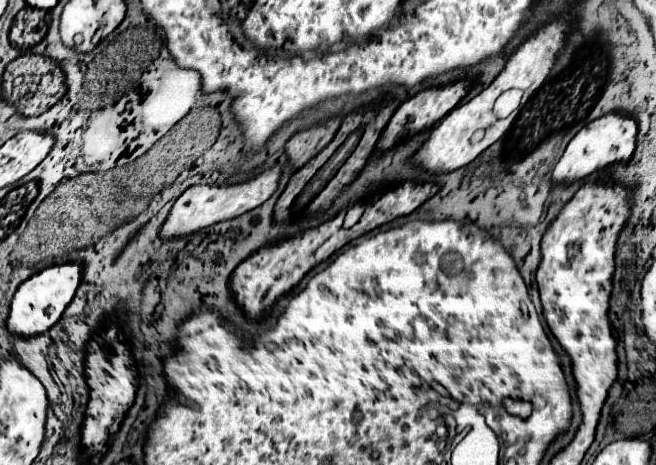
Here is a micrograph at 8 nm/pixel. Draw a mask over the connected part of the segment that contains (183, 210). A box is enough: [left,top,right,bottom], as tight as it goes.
[161,167,281,239]

